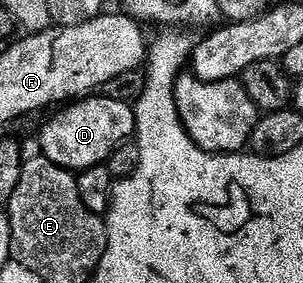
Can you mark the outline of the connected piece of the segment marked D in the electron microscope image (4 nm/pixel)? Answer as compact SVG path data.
M88 96L80 98L55 114L43 126L43 131L39 134L39 146L42 157L48 158L53 164L61 168L78 172L88 170L94 166L101 166L110 163L111 157L126 144L127 141L136 137L135 133L135 111L132 103L122 102L119 98L99 98L103 96Z

